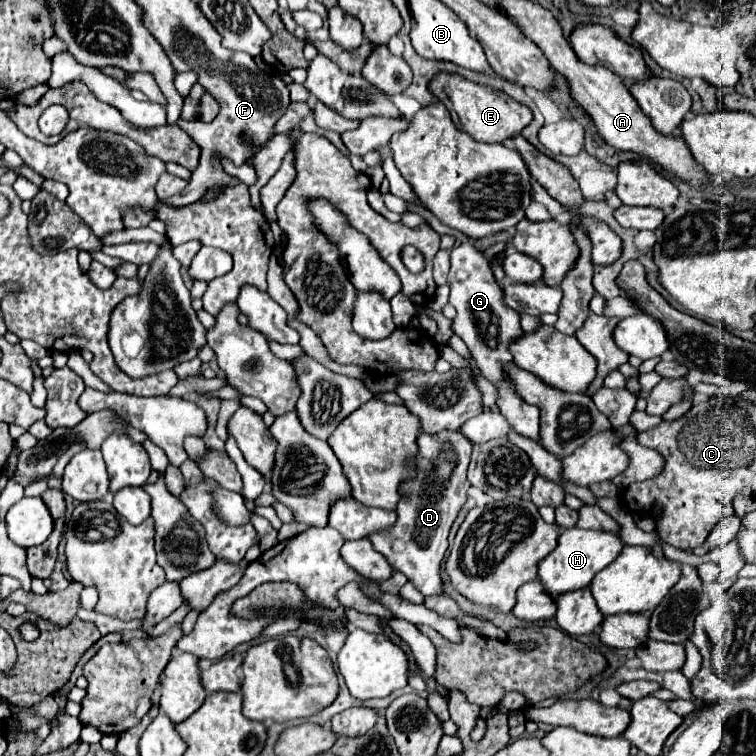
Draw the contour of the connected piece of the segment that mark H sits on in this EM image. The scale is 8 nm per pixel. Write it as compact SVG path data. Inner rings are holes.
M563 528L559 532L559 540L557 540L557 548L545 556L539 566L537 566L537 574L539 580L543 584L543 588L557 598L559 594L565 592L573 592L579 588L585 588L591 584L593 576L603 570L605 566L609 566L621 552L623 542L619 540L619 536L613 536L609 532L599 532L599 530L581 530L581 528Z

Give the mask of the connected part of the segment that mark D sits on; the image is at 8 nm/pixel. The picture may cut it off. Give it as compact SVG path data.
M445 430L443 434L433 436L419 434L417 446L419 450L413 460L417 474L411 480L403 480L399 486L401 500L397 504L397 524L391 528L391 534L373 534L369 540L397 572L403 572L421 594L429 596L443 594L439 570L447 550L451 524L465 504L471 486L467 480L471 442L467 442L459 432Z

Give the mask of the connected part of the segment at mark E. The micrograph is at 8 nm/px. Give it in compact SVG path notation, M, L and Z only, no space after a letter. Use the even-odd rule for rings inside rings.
M437 72L429 82L429 90L435 94L435 98L439 102L445 104L455 126L479 142L505 142L513 134L519 134L533 118L533 114L531 114L531 110L527 110L527 106L515 102L505 92L469 82L457 74Z

